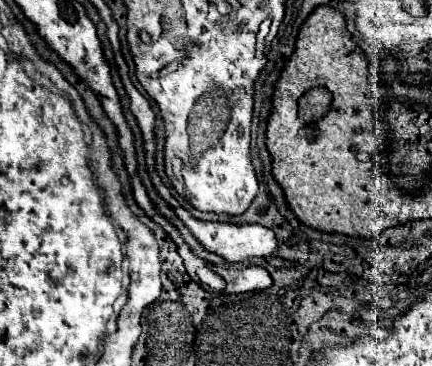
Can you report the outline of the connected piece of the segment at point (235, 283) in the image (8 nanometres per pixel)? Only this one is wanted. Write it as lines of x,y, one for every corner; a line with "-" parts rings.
215,265
215,271
225,279
227,293
243,293
243,291
261,291
267,289
273,279
267,269
259,265
251,265
247,269
227,269

